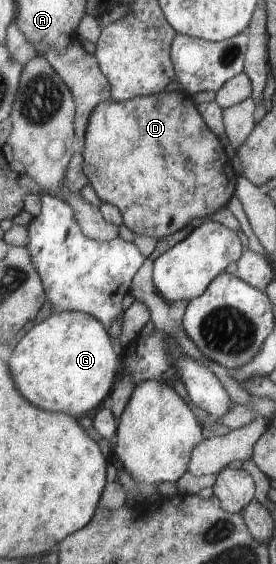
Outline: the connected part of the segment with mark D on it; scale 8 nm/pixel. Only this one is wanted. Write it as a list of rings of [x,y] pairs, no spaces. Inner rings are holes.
[[[182,90],[141,95],[126,101],[102,102],[91,115],[82,140],[84,174],[102,203],[116,206],[123,224],[137,236],[157,240],[184,229],[193,219],[203,221],[234,196],[236,172],[218,140],[198,114],[193,96]]]

